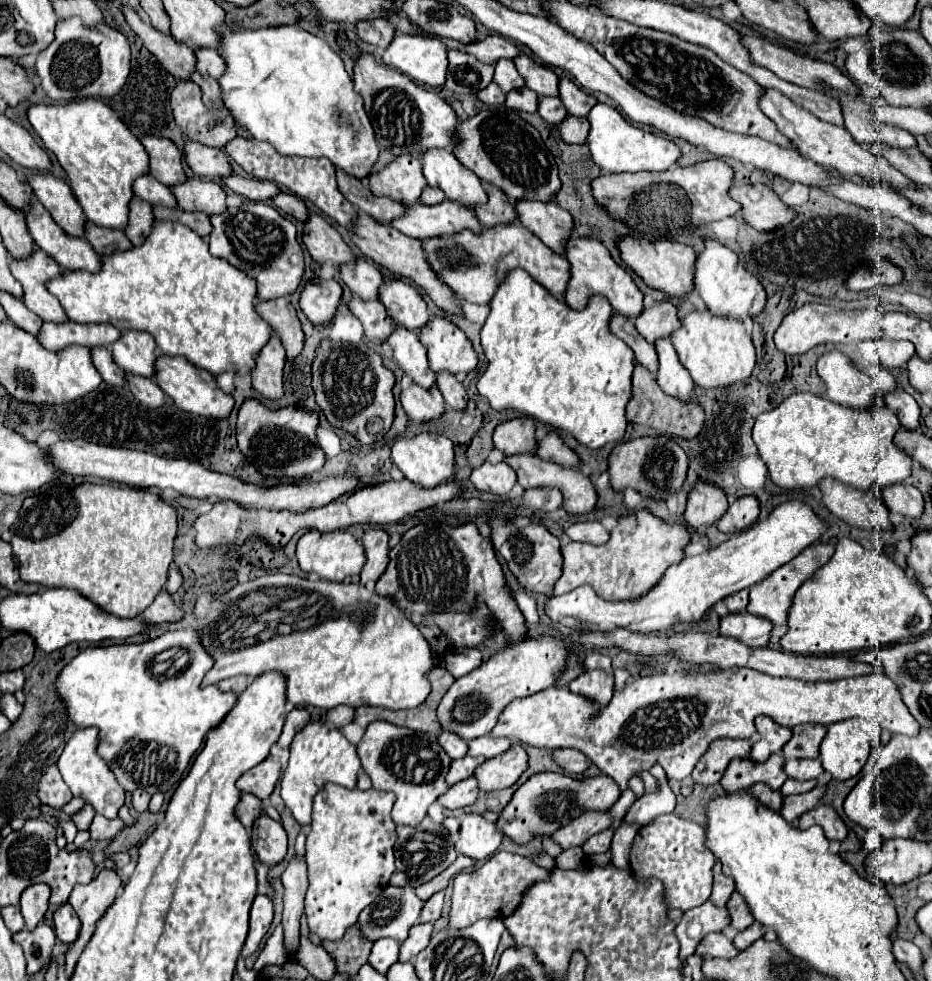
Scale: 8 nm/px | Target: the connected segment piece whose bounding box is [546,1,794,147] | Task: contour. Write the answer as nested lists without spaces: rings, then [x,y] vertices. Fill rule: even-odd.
[[[548,1],[546,9],[554,15],[556,23],[580,41],[588,41],[614,65],[614,69],[630,81],[636,89],[642,89],[648,97],[670,105],[678,113],[690,113],[692,117],[702,117],[714,127],[762,137],[764,141],[774,141],[776,145],[794,145],[782,133],[778,133],[774,121],[760,111],[762,87],[746,73],[724,63],[714,51],[706,47],[692,45],[670,33],[662,33],[648,27],[638,27],[628,21],[610,17],[600,9],[588,9],[580,5],[570,5],[568,1]]]

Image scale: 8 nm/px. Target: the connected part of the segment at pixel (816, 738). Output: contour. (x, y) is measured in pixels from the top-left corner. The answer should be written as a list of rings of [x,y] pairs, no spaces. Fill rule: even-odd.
[[[798,725],[792,727],[792,739],[784,745],[786,759],[816,759],[820,755],[820,743],[826,735],[822,725]]]

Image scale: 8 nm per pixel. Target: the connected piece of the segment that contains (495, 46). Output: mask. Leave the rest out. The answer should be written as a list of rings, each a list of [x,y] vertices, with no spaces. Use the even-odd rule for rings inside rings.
[[[488,35],[484,39],[472,41],[470,45],[462,45],[460,41],[450,41],[446,37],[434,37],[434,39],[442,41],[448,49],[458,49],[458,51],[464,51],[464,53],[472,53],[482,63],[496,63],[502,57],[510,59],[510,57],[520,55],[520,49],[516,47],[516,43],[512,43],[508,39],[502,39],[500,35]]]

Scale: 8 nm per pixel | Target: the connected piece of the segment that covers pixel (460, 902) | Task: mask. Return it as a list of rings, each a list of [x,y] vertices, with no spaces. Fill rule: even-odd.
[[[498,851],[492,857],[488,857],[482,865],[478,865],[474,871],[462,871],[454,877],[448,927],[464,929],[484,917],[506,919],[508,915],[512,915],[516,911],[516,907],[520,905],[520,901],[530,885],[534,885],[536,881],[548,881],[548,879],[550,879],[550,873],[544,871],[542,867],[534,865],[532,859],[516,855],[516,853]]]

